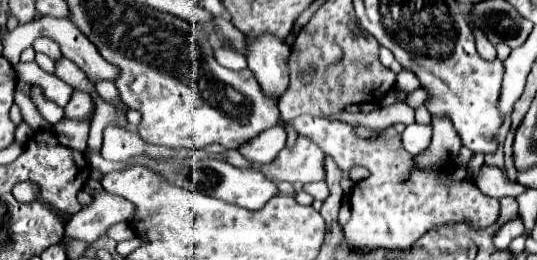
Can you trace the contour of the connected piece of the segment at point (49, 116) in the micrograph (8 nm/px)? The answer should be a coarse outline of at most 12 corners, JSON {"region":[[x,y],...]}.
{"region":[[32,87],[32,103],[54,125],[64,119],[64,109]]}

